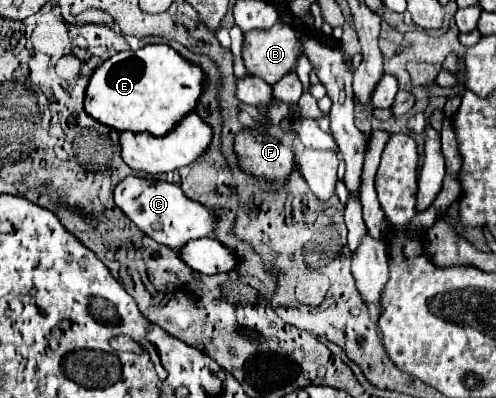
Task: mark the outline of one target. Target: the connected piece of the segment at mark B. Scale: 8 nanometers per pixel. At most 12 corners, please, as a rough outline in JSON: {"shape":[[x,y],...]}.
{"shape":[[287,23],[247,31],[245,67],[275,85],[303,55]]}

